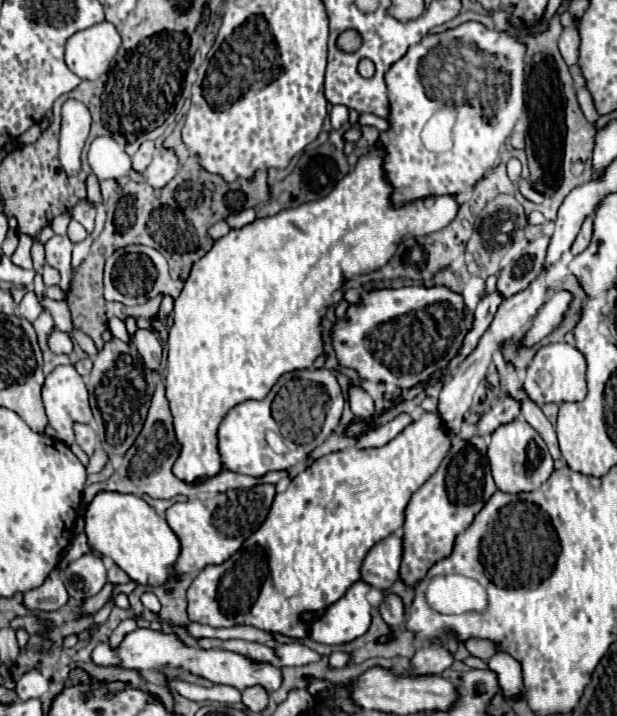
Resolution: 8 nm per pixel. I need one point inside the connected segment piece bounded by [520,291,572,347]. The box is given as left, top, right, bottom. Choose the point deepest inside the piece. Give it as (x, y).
(551, 314)

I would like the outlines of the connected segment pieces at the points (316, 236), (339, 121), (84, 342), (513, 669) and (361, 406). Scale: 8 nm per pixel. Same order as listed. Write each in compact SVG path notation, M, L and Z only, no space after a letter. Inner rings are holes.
M380 149L362 157L358 165L370 167L360 167L360 171L356 167L356 171L336 183L330 195L256 219L246 227L230 229L228 235L216 239L212 249L194 263L188 279L184 281L184 289L176 299L174 325L170 327L168 337L166 397L174 415L178 441L182 443L174 475L186 483L194 483L204 475L212 477L222 471L216 431L230 407L246 399L264 399L282 373L312 367L312 363L322 355L322 319L332 303L332 293L342 287L354 271L356 275L378 271L392 259L402 241L416 237L418 233L428 235L440 231L456 217L458 203L450 195L426 197L400 209L392 209L392 189L382 173ZM376 163L380 163L380 177L374 167Z
M334 105L330 109L330 121L334 129L340 129L348 121L348 107L346 105Z
M74 329L74 331L72 331L72 337L74 337L74 341L76 341L76 343L78 343L90 357L94 357L94 355L98 353L96 345L92 343L92 339L90 339L86 333L82 333L80 329Z
M498 651L496 655L490 657L488 667L498 673L498 681L504 695L508 697L524 695L524 685L520 679L520 663L512 655L508 655L506 651Z
M352 385L348 389L348 403L350 403L350 409L356 417L366 419L366 417L374 415L374 401L368 395L368 391L362 389L360 385Z

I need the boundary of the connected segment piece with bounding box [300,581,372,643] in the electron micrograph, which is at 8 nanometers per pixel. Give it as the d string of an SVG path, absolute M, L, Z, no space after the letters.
M356 581L342 599L328 605L322 615L302 613L300 619L310 627L310 637L320 643L348 643L364 635L370 627L370 603L366 593L370 587Z

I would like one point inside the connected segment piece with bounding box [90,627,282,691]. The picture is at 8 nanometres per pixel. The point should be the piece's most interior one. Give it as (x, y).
(142, 649)

